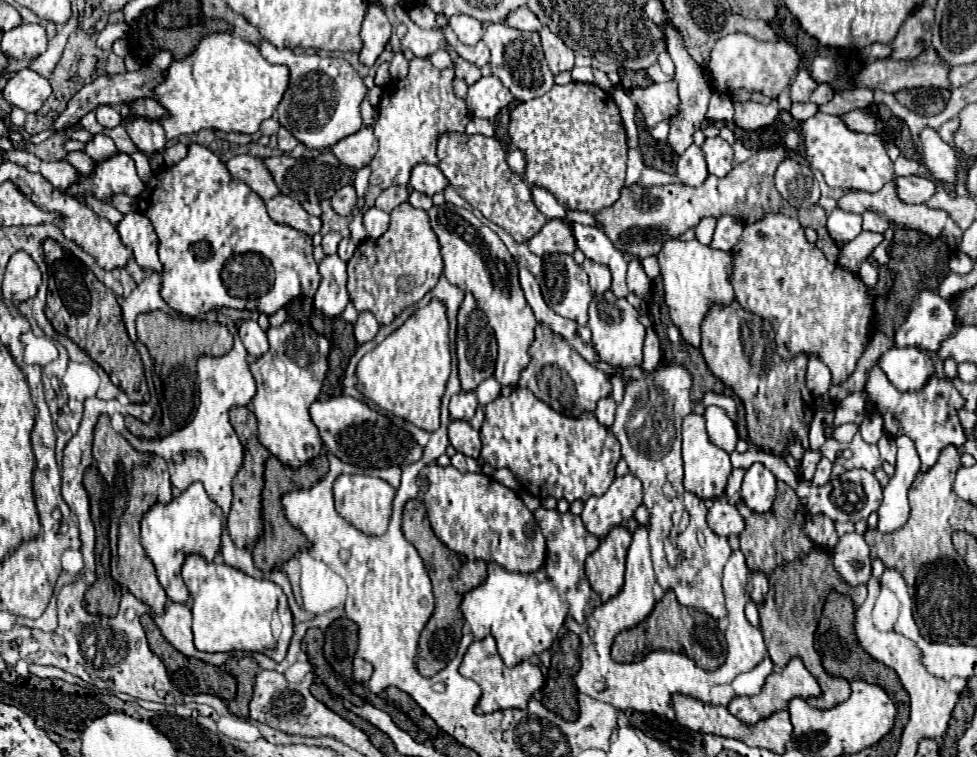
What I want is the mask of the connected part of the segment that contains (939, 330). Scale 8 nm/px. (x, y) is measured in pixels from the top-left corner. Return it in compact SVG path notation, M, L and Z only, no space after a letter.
M942 300L938 308L912 308L906 322L896 328L892 344L894 348L918 346L936 352L940 342L958 326L960 322L956 322L950 300Z

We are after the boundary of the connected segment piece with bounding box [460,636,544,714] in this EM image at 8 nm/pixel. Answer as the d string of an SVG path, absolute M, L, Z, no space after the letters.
M486 636L484 640L472 642L468 646L460 664L460 674L466 678L472 678L482 688L482 696L476 704L476 714L488 714L488 712L506 710L506 708L524 708L532 698L532 694L544 684L540 668L530 664L528 660L516 666L506 666L496 650L496 642L492 636Z

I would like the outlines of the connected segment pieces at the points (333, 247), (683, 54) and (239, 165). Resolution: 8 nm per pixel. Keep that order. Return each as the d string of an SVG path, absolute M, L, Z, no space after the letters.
M328 232L324 238L322 238L322 248L326 254L336 254L338 250L338 242L342 240L342 236L338 232Z
M666 22L664 26L664 36L666 36L666 44L668 44L668 54L676 64L676 82L678 82L678 94L680 94L680 104L678 104L678 112L670 118L670 134L668 134L668 144L682 154L690 144L692 144L692 134L696 132L696 126L702 124L706 110L708 110L708 100L712 96L710 86L704 82L704 78L700 78L700 66L696 62L692 62L692 56L686 52L684 42L682 42L682 34L676 26L672 26L670 22Z
M234 156L226 162L230 174L236 180L246 182L260 198L274 198L278 194L278 186L258 156Z

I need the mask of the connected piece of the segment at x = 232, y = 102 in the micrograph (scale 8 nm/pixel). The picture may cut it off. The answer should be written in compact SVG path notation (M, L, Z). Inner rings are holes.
M228 32L210 34L200 40L200 44L194 48L190 56L174 60L168 66L164 80L154 88L154 100L168 112L168 116L158 118L158 122L166 132L166 140L174 140L180 134L196 134L206 128L222 132L254 134L260 128L262 120L270 118L276 112L276 106L286 86L288 86L288 68L274 66L268 60L264 60L254 44L244 42L242 38L232 36Z

